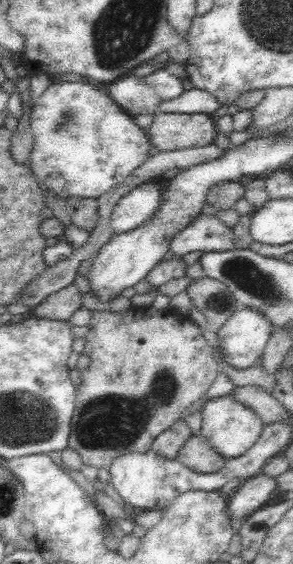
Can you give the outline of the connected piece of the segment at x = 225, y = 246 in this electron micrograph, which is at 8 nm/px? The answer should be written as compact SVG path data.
M201 214L191 225L179 231L171 243L169 251L175 256L182 256L191 251L231 251L233 230L217 216Z

